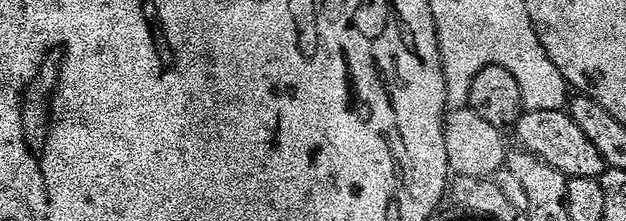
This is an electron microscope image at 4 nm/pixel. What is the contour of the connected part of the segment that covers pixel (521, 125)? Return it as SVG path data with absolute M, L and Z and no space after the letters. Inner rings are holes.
M567 110L530 111L516 122L514 134L520 138L529 154L539 156L544 163L561 171L573 179L586 177L600 179L609 170L608 162L586 132L572 119Z

